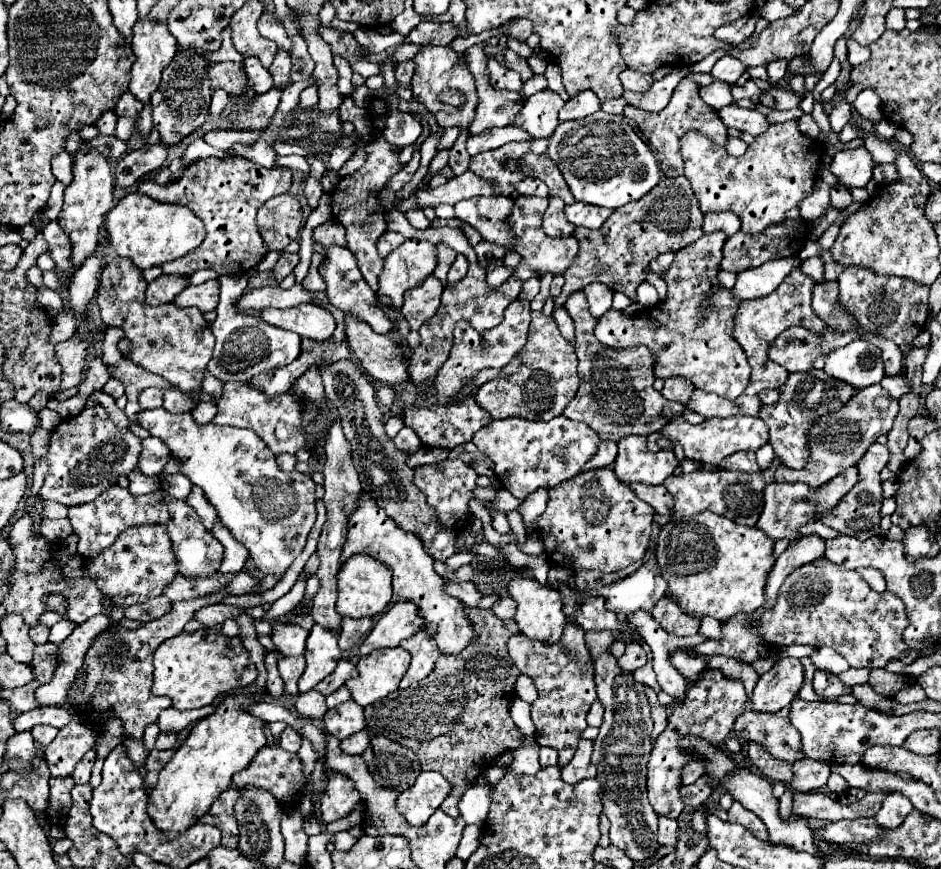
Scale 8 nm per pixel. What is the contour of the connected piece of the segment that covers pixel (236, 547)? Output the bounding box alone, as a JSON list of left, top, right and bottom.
[213,519,249,573]

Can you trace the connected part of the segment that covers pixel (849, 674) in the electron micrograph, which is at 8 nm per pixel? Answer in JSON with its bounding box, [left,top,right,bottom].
[839,669,869,687]

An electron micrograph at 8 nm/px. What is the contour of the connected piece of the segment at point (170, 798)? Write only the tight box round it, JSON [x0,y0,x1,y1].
[147,695,267,841]

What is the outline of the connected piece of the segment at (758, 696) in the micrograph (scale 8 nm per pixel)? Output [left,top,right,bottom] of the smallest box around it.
[751,657,803,713]

